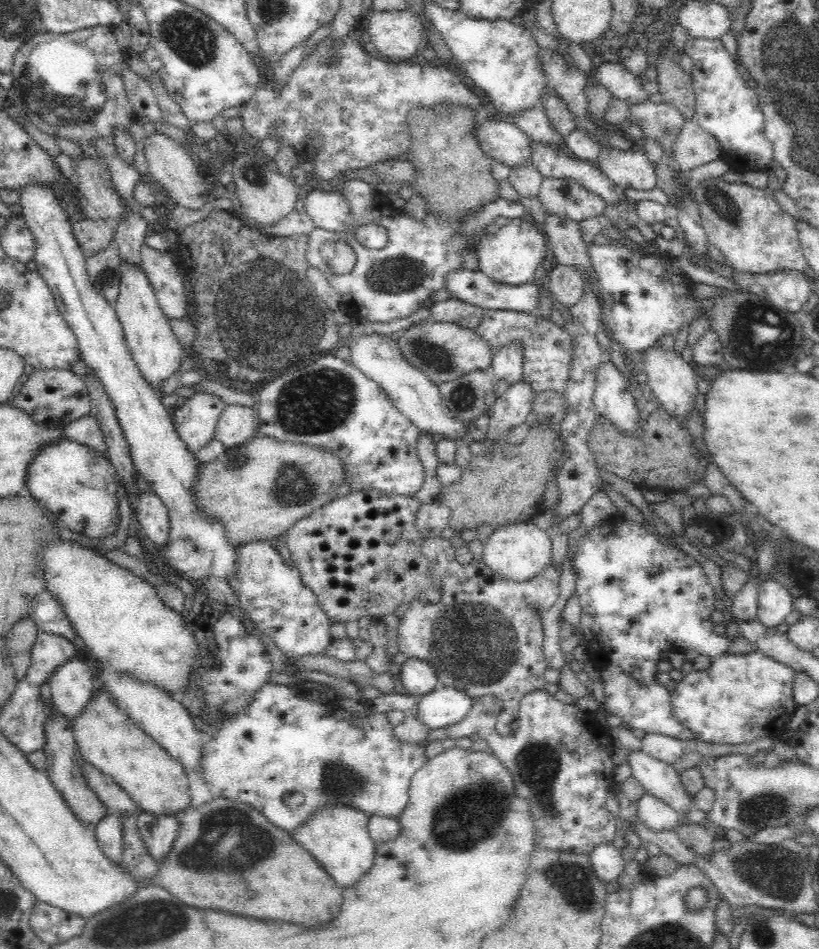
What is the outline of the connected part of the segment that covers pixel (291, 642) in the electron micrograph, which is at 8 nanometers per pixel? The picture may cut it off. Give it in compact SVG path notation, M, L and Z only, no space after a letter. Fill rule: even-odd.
M254 540L237 548L236 578L230 580L241 608L257 624L257 630L266 634L286 658L322 655L333 641L330 637L330 619L322 611L316 595L305 588L298 569L290 567L268 540Z

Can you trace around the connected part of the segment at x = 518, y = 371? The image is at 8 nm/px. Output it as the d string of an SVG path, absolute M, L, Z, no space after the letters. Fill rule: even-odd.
M512 342L510 346L504 346L502 350L493 354L490 374L494 380L506 382L514 386L522 380L522 344Z

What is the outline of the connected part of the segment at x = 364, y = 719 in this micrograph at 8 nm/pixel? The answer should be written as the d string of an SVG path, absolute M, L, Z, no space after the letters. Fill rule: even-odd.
M267 680L254 692L254 696L252 696L252 700L250 700L250 704L246 706L246 708L242 708L240 712L236 712L236 714L232 714L229 718L227 718L223 724L218 728L217 735L214 739L206 739L203 744L203 753L202 753L202 762L201 762L201 772L202 772L202 778L204 780L204 783L208 786L208 789L211 792L211 796L213 798L221 797L226 798L228 800L234 800L235 802L240 802L242 804L248 804L249 806L252 806L253 808L256 808L258 810L258 813L262 814L264 818L266 818L275 828L280 828L289 835L293 835L294 832L297 831L300 826L304 826L316 812L320 812L322 808L326 808L326 806L336 806L338 804L339 806L346 806L347 808L354 808L355 810L360 810L361 812L364 812L369 818L372 818L372 816L382 816L383 818L399 818L400 814L406 810L406 806L408 806L409 798L410 798L410 784L412 784L414 773L417 772L419 768L422 768L426 761L429 759L425 752L425 747L427 745L426 742L422 743L412 743L412 742L402 742L401 740L398 740L393 733L393 728L395 726L392 726L390 724L390 721L388 720L388 717L385 715L385 713L370 711L370 708L366 708L366 712L361 715L357 715L356 713L347 711L342 705L338 703L338 699L329 700L326 703L318 702L318 700L307 700L301 695L302 691L297 690L296 688L290 686L290 685L283 685L283 684L274 684L271 680ZM336 710L344 710L345 712L349 713L348 717L337 717L335 714Z

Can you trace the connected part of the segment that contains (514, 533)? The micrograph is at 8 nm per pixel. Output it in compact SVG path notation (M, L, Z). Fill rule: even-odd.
M532 520L515 522L502 525L495 528L489 536L483 537L483 561L494 572L501 576L501 579L512 580L514 582L526 582L526 580L534 579L551 563L552 560L552 541L550 535L545 530L538 528Z

